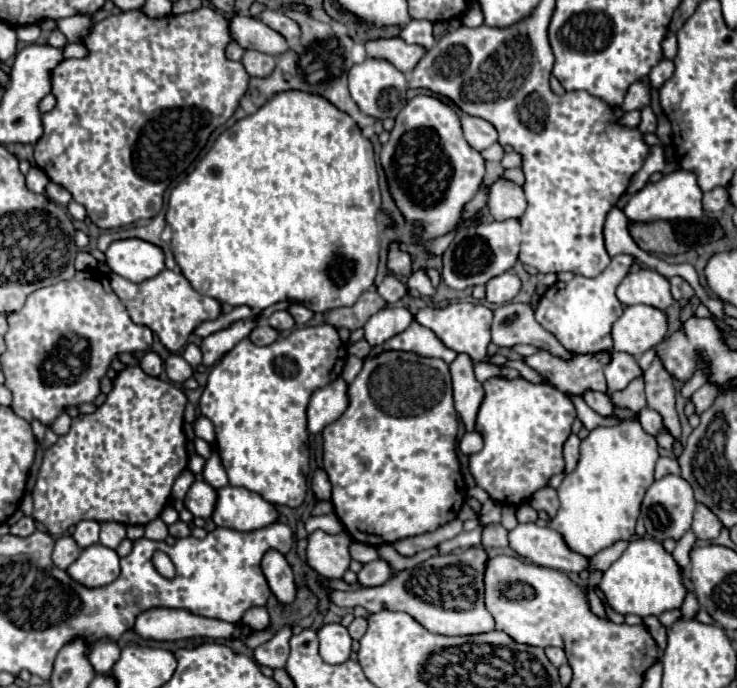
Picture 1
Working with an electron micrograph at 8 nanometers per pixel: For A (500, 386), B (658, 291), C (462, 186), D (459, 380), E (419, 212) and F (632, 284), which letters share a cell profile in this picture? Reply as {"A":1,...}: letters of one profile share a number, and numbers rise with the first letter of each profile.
{"A":1,"B":2,"C":3,"D":4,"E":3,"F":2}

